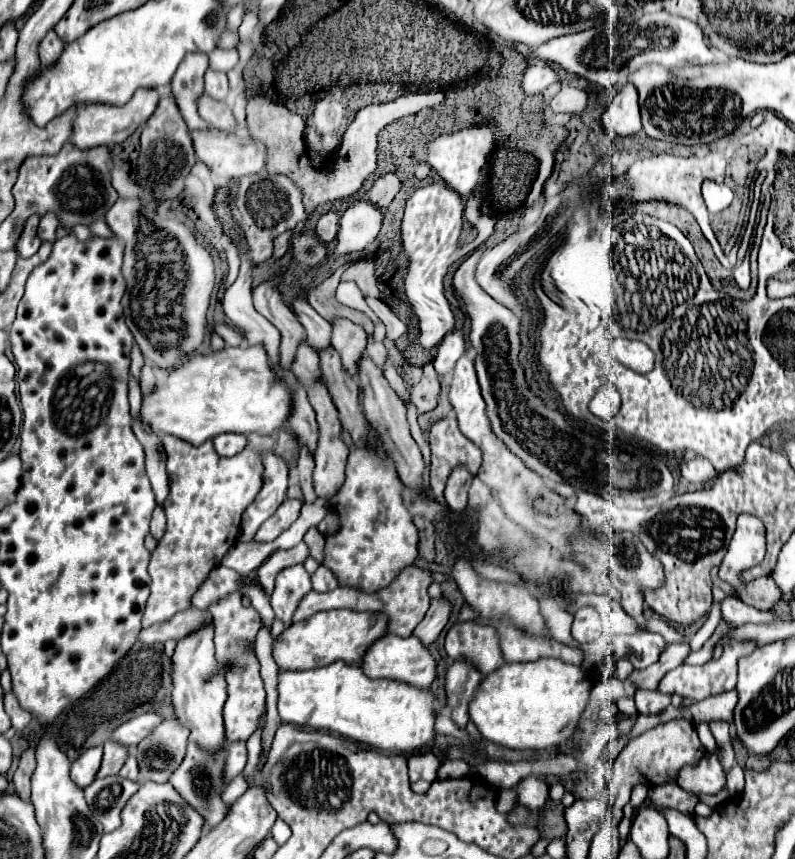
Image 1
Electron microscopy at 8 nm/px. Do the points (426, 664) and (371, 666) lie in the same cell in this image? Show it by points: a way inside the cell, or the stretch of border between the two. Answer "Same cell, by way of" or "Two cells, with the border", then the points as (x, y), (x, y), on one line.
Same cell, by way of (393, 673)

